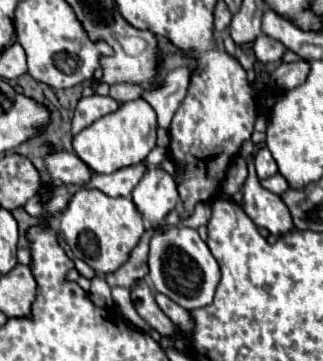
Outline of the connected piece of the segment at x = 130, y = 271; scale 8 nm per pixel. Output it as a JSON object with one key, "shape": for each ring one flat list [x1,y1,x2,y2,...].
{"shape":[[147,229,139,241,139,245,129,253,129,259,115,269,115,273,107,273,105,281,109,287,131,287,137,279,143,279,147,275,147,253,149,253,149,239,153,231]]}

